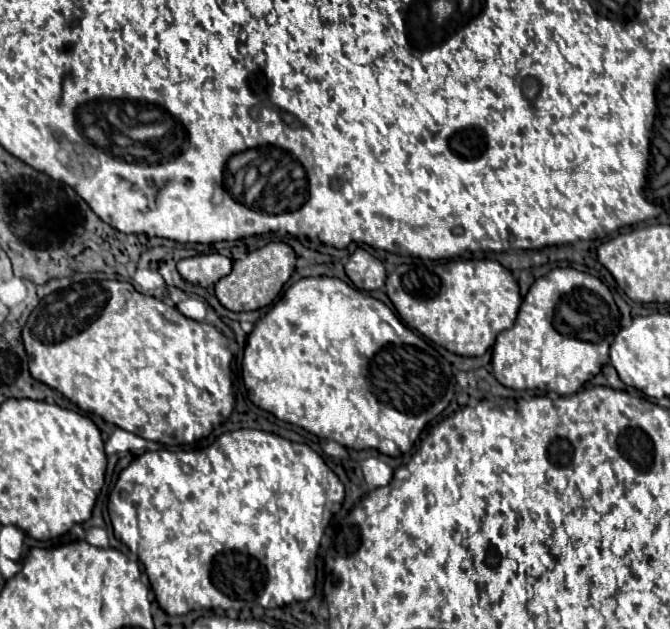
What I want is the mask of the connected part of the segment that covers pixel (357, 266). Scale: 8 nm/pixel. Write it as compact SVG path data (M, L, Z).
M357 249L349 257L345 265L345 273L353 281L353 285L361 291L375 291L383 287L385 277L387 277L383 263L375 259L371 253L367 253L365 249Z

